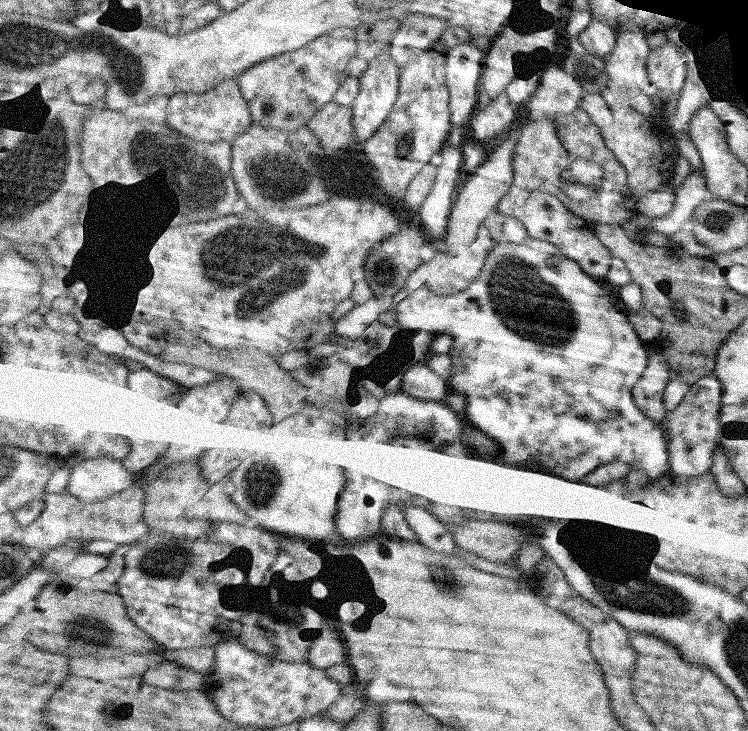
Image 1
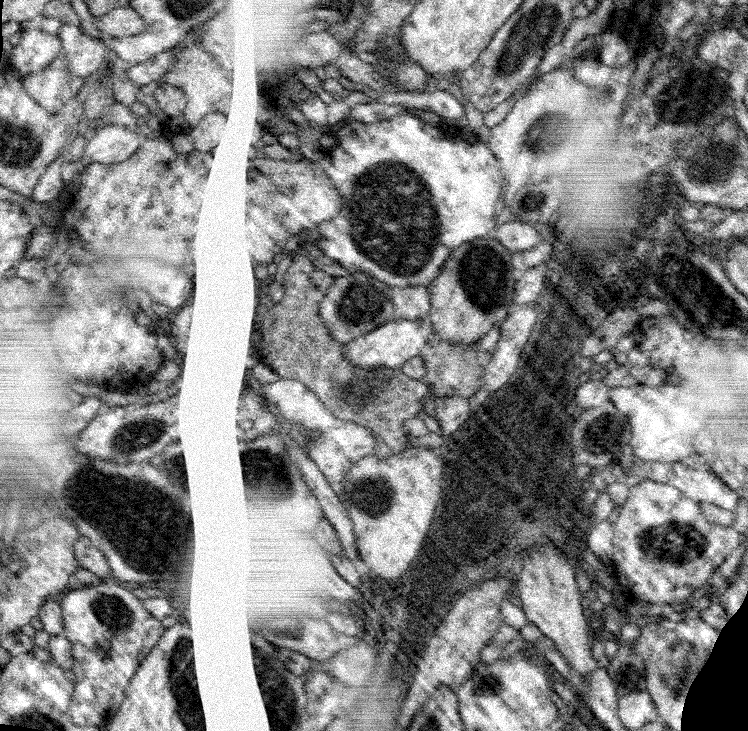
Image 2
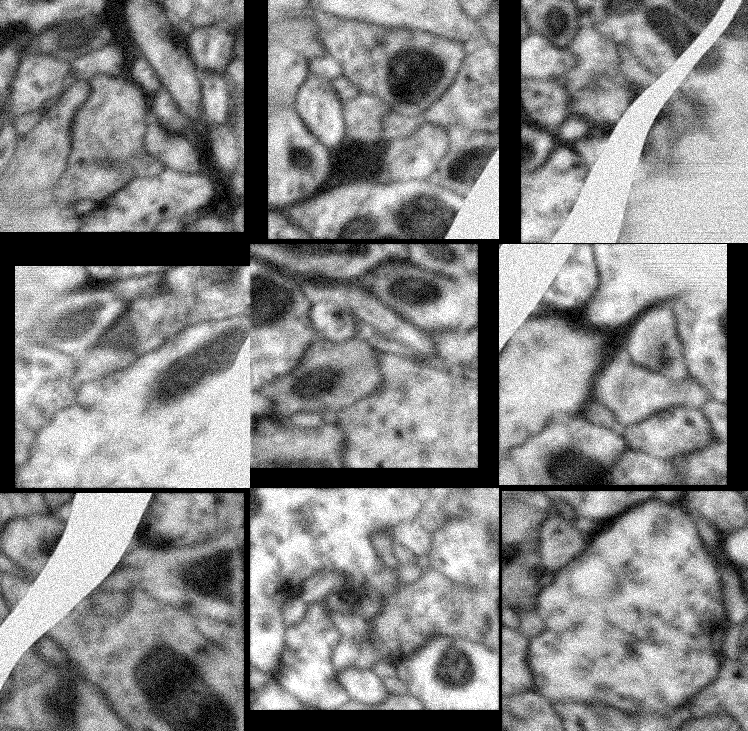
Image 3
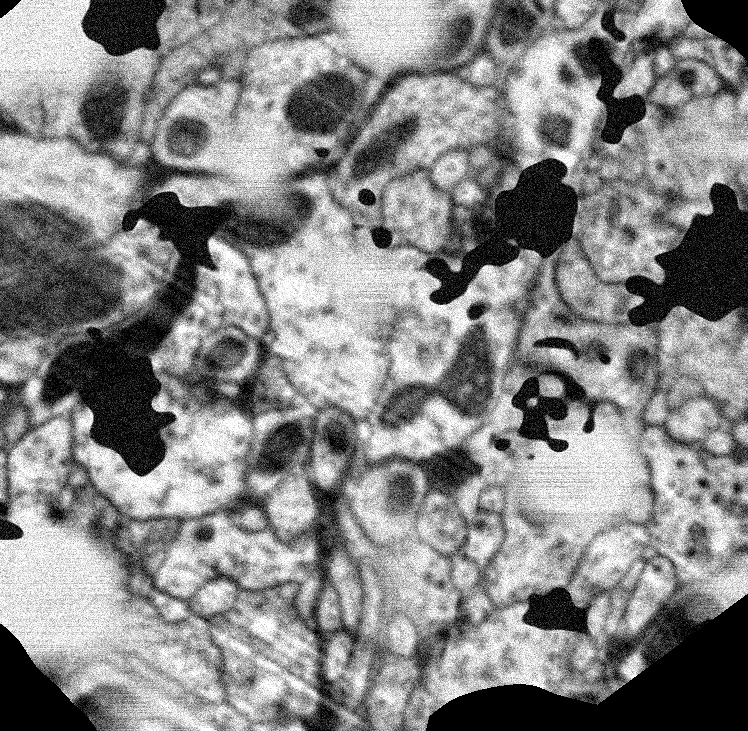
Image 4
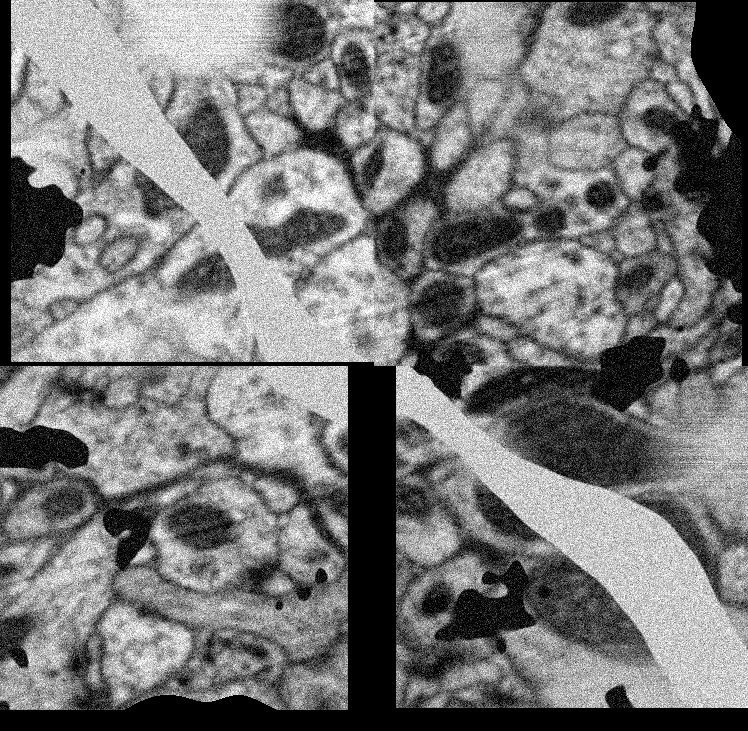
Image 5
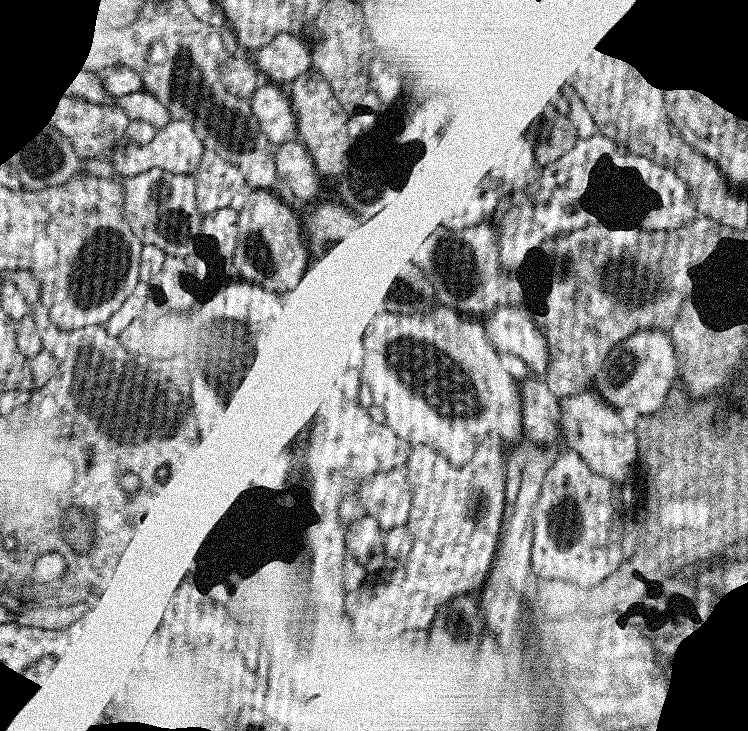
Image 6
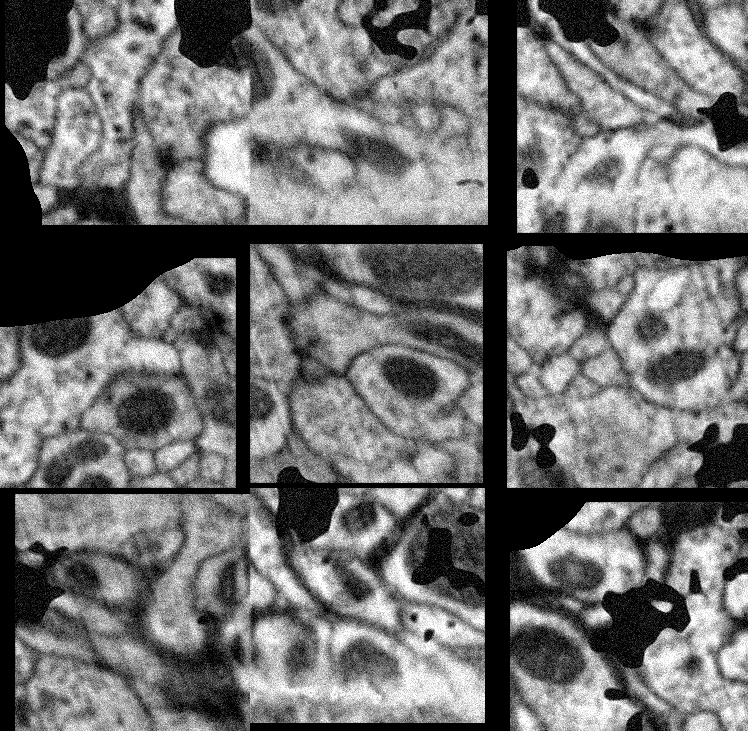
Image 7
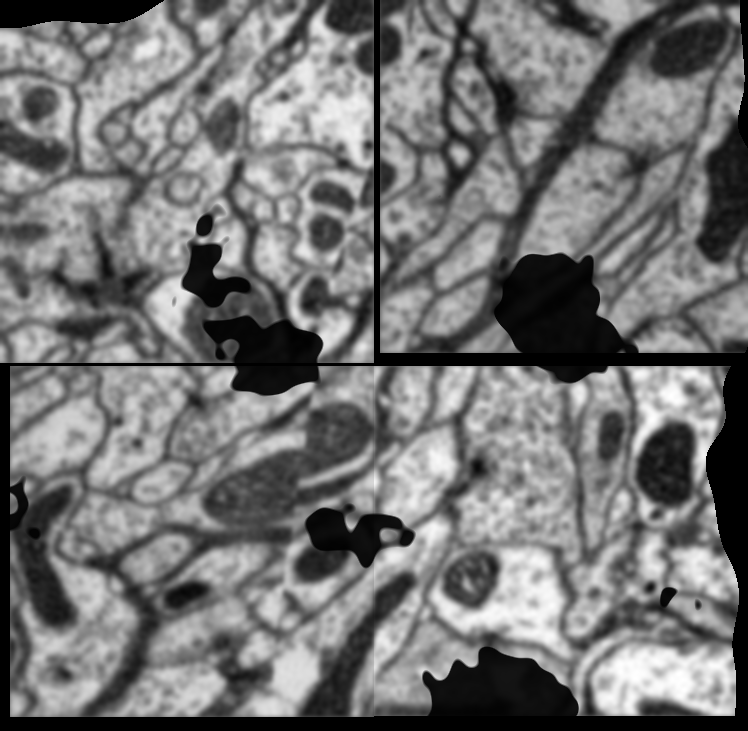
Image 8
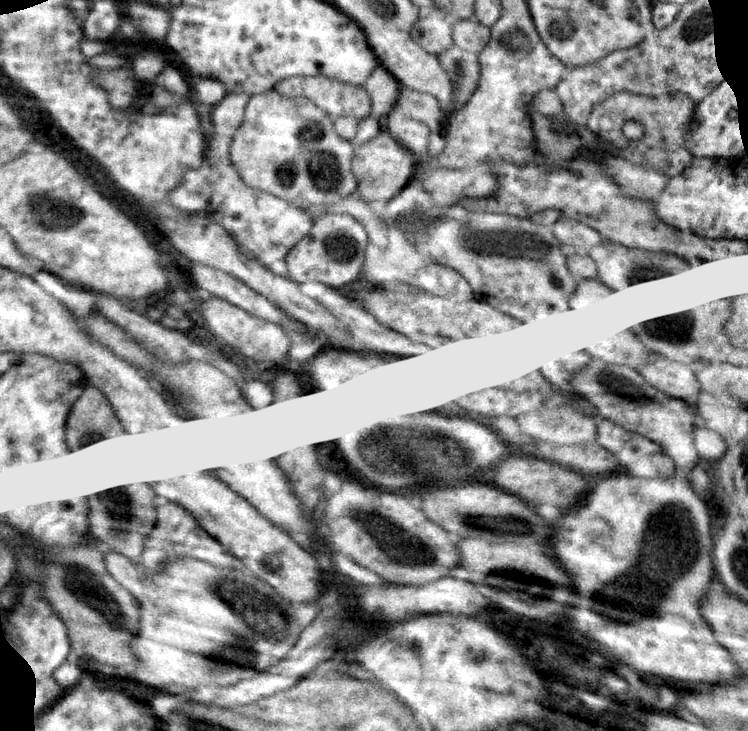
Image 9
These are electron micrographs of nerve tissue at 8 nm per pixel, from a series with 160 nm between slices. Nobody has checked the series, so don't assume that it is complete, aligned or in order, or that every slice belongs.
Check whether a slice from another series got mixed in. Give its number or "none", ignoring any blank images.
2

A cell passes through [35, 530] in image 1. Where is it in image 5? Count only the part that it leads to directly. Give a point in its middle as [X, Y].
[121, 453]

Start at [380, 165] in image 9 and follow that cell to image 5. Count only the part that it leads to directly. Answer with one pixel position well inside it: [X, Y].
[315, 107]

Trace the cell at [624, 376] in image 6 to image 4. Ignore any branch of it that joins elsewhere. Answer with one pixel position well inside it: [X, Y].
[298, 242]

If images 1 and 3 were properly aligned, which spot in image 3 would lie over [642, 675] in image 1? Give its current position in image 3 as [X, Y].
[40, 412]

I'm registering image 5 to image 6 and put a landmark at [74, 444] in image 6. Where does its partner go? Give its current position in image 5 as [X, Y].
[86, 141]

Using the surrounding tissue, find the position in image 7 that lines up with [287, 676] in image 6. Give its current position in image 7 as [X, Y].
[458, 169]

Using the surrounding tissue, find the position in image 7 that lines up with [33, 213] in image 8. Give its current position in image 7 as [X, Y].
[670, 438]

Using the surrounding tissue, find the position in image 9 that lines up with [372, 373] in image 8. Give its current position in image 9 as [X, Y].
[329, 355]

